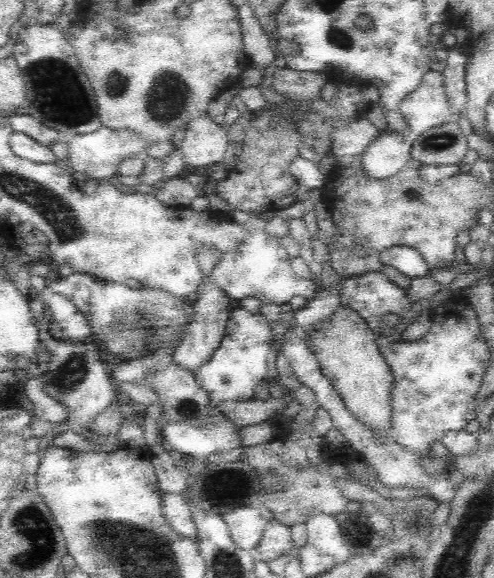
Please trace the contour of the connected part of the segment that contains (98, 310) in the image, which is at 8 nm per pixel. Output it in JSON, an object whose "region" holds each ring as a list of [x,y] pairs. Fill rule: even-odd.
{"region":[[[74,272],[60,282],[50,282],[50,290],[70,300],[88,318],[92,334],[96,334],[98,342],[104,344],[108,352],[116,354],[116,360],[122,358],[122,362],[144,358],[160,348],[174,350],[180,344],[186,326],[190,320],[194,320],[196,314],[196,304],[188,304],[186,300],[158,292],[156,288],[144,286],[134,290],[80,272]]]}

